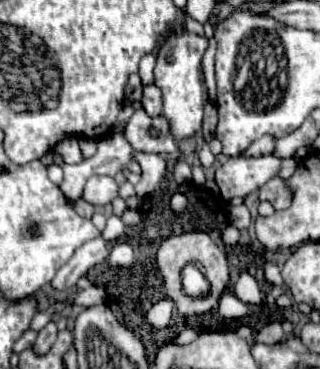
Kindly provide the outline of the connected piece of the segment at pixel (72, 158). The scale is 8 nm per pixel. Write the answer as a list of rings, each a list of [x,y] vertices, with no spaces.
[[[68,137],[64,141],[60,141],[54,149],[58,155],[62,155],[62,159],[66,163],[80,163],[82,161],[82,153],[78,147],[78,139],[76,137]]]

